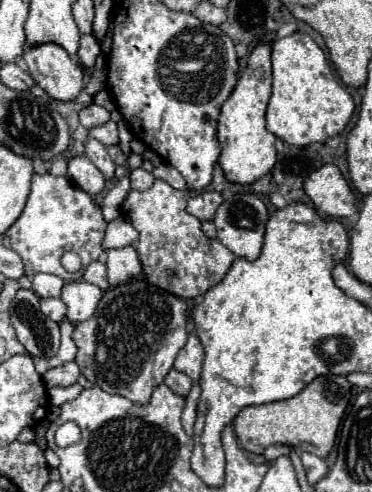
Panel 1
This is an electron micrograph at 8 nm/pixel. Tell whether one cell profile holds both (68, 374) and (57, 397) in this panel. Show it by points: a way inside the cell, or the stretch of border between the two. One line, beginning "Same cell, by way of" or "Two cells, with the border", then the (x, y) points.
Two cells, with the border (50, 389), (55, 387), (73, 386), (74, 384), (80, 382)

